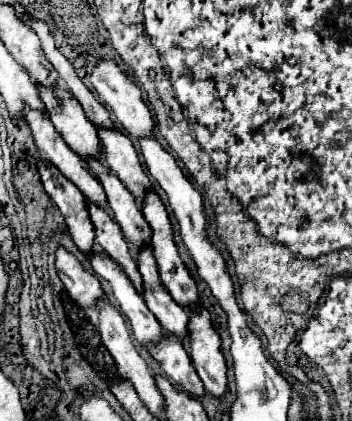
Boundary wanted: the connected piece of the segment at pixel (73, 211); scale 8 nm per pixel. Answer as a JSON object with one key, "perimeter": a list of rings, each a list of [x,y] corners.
{"perimeter":[[[37,159],[37,171],[41,175],[41,183],[47,195],[63,213],[71,239],[85,255],[91,255],[95,231],[93,231],[93,223],[89,219],[89,211],[85,205],[85,195],[47,159]]]}

